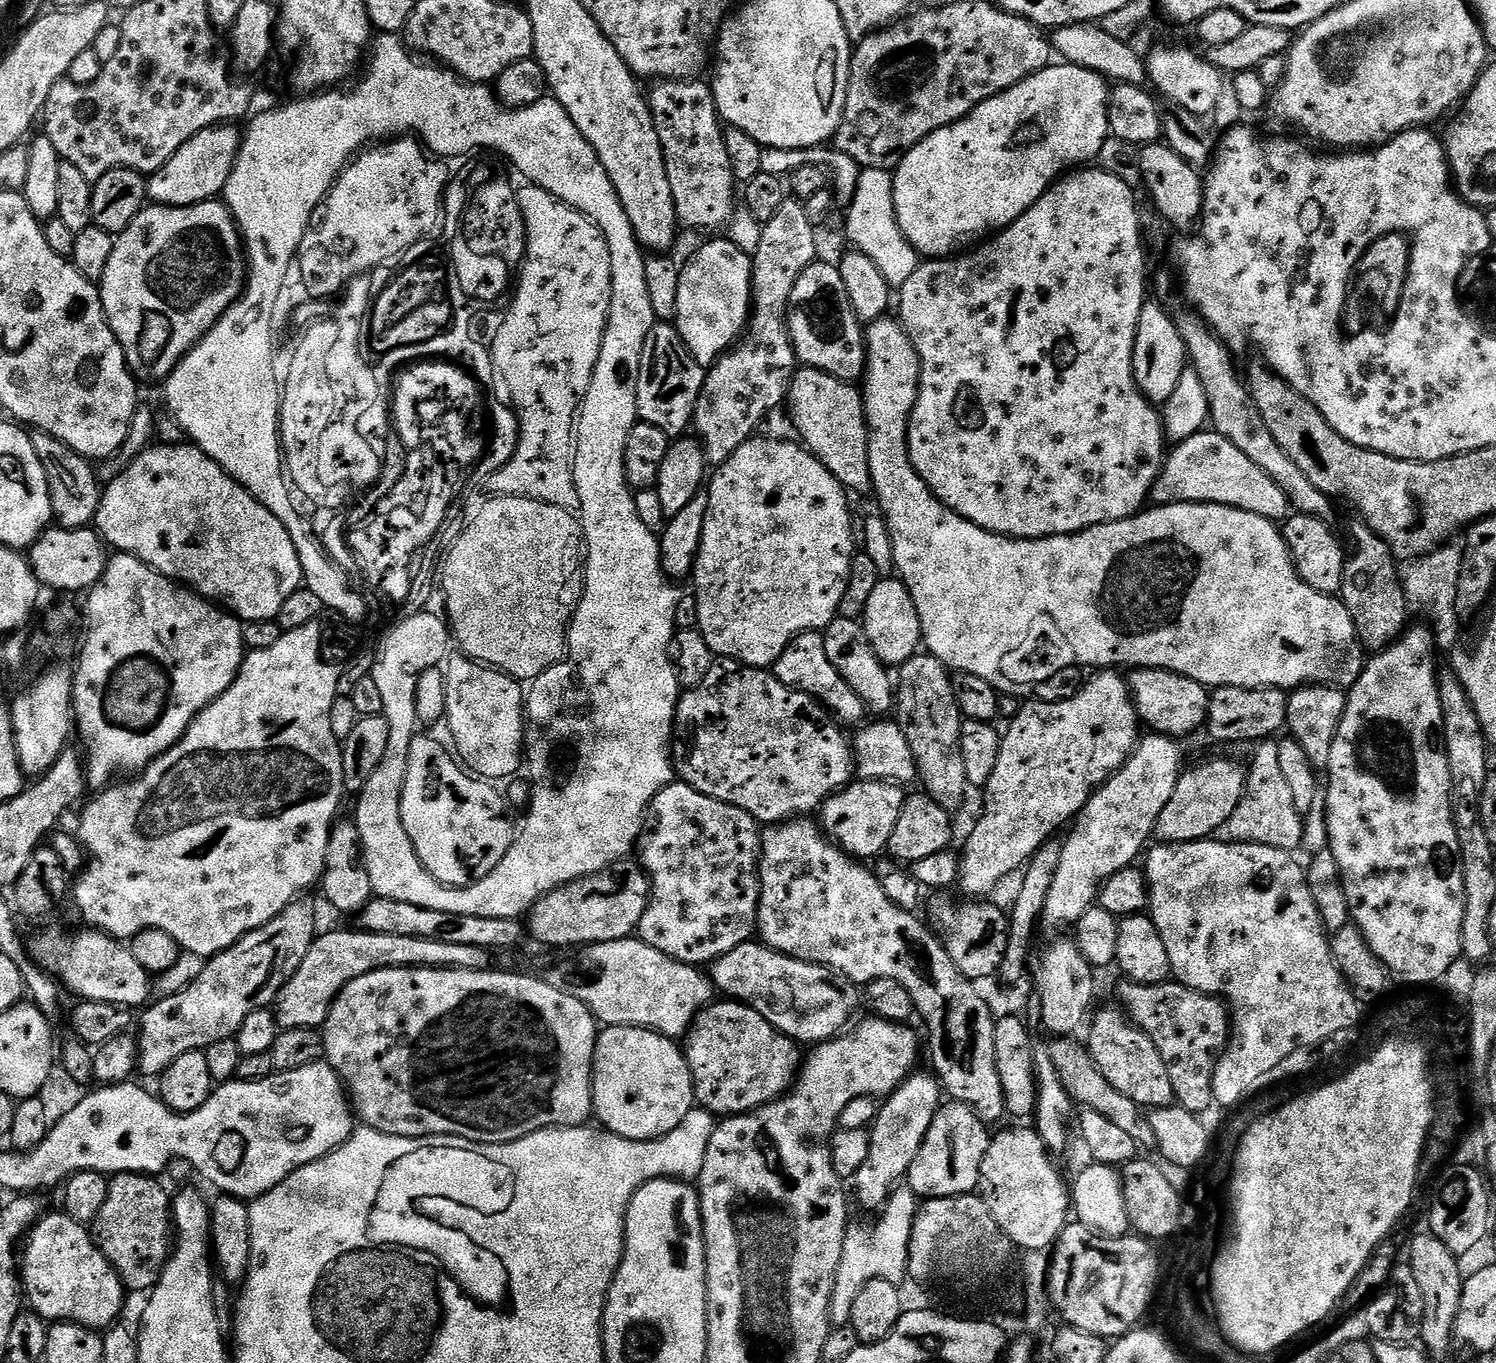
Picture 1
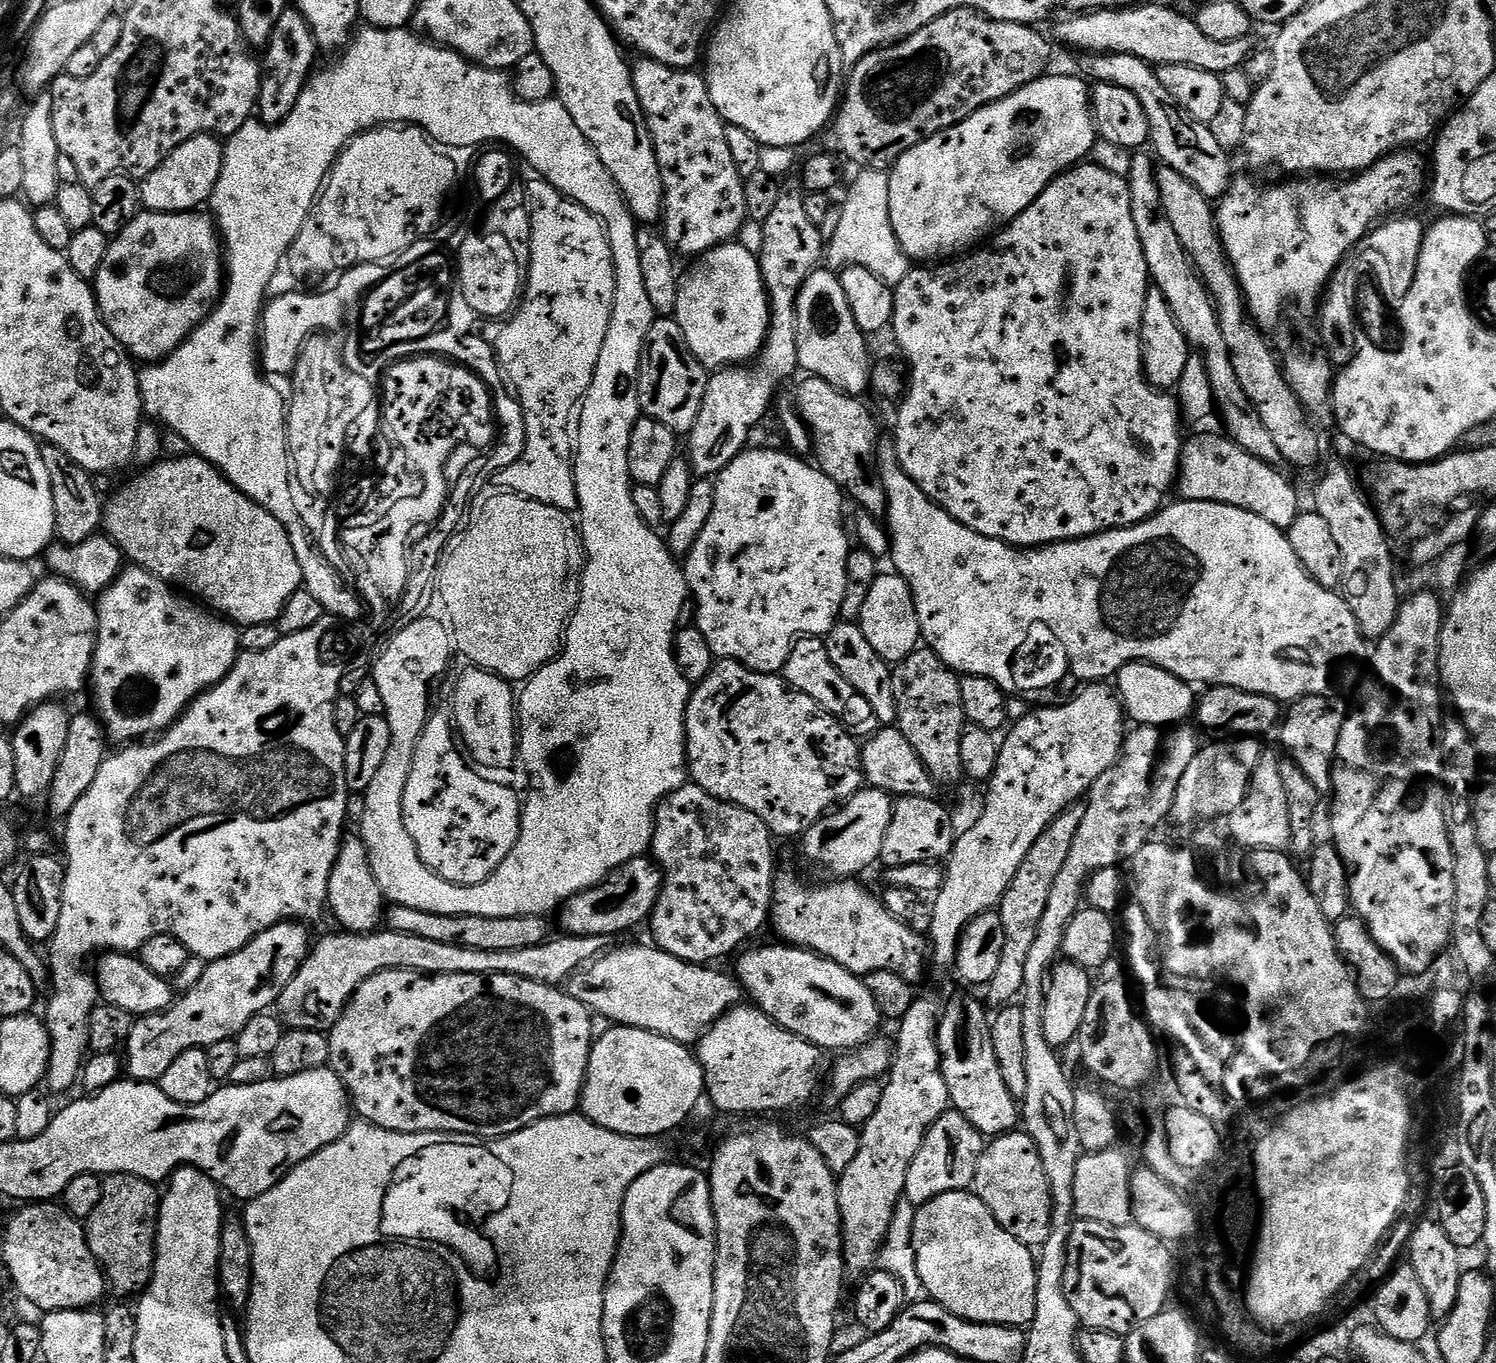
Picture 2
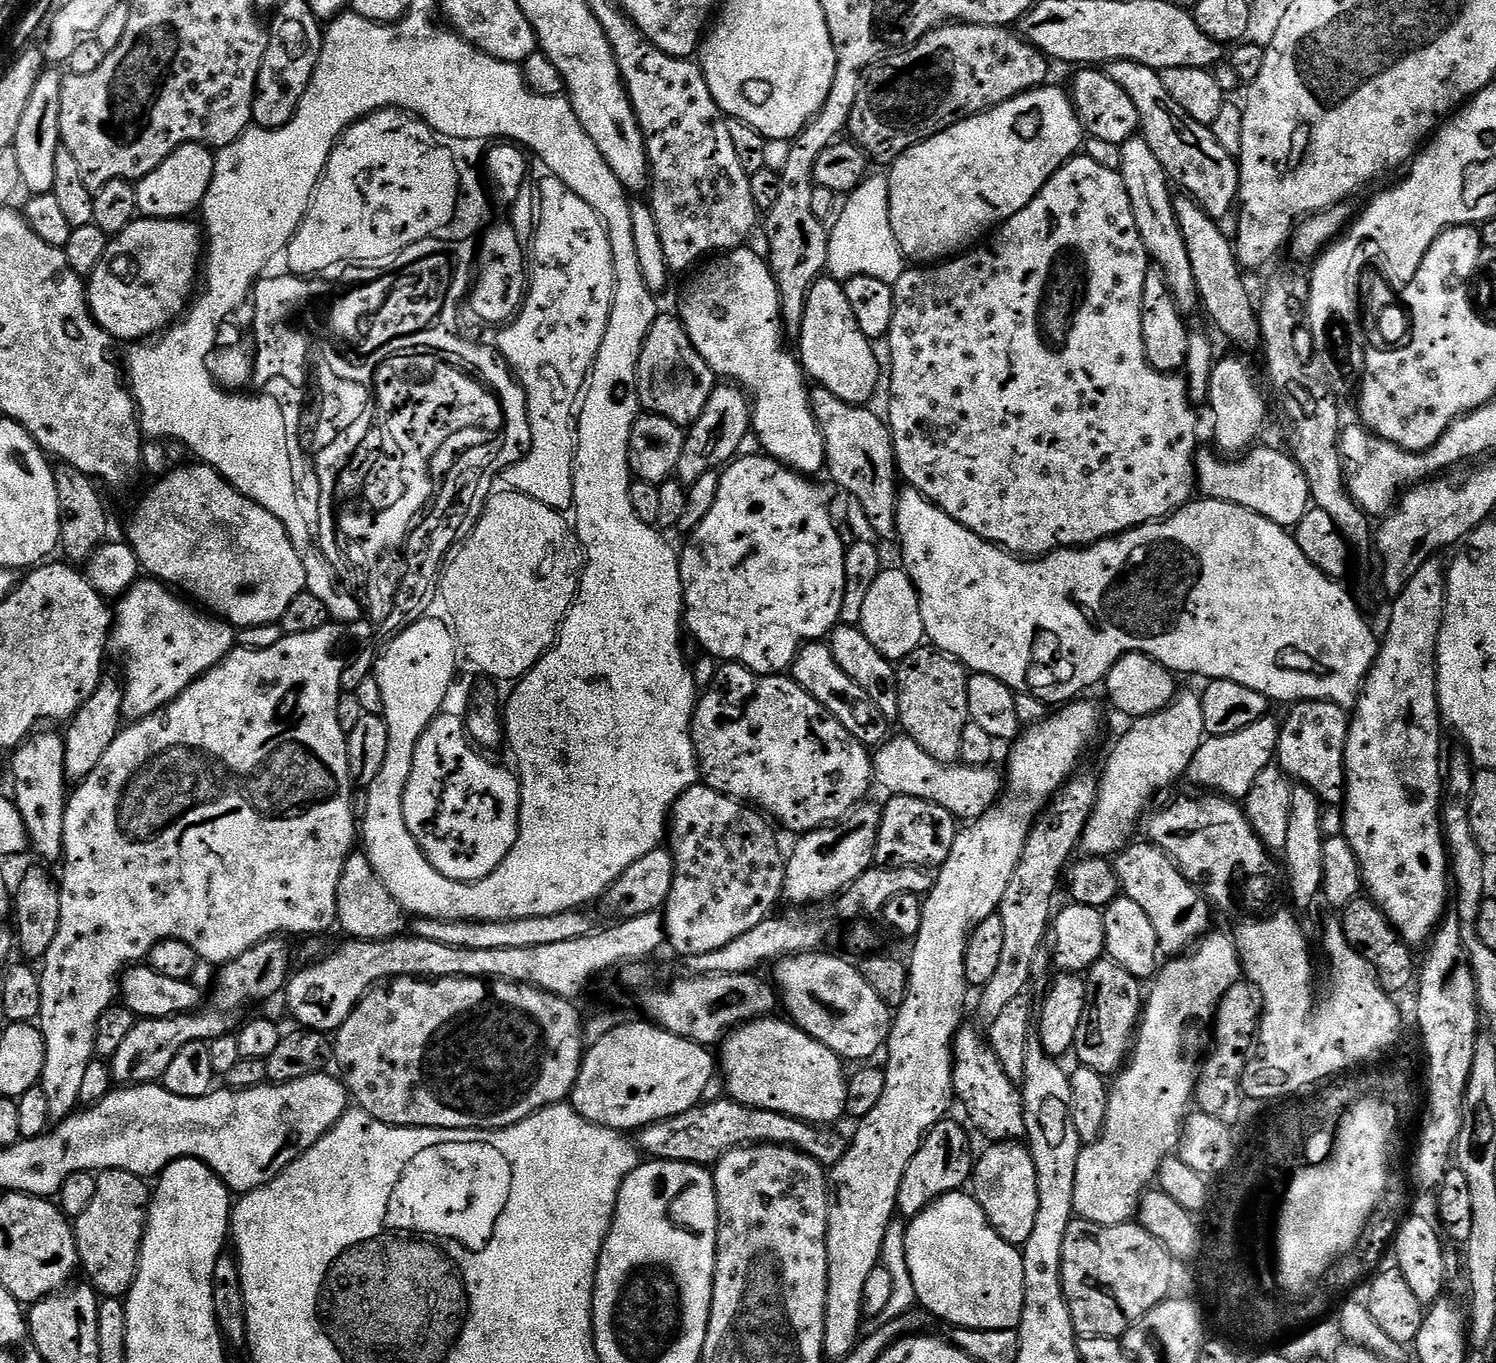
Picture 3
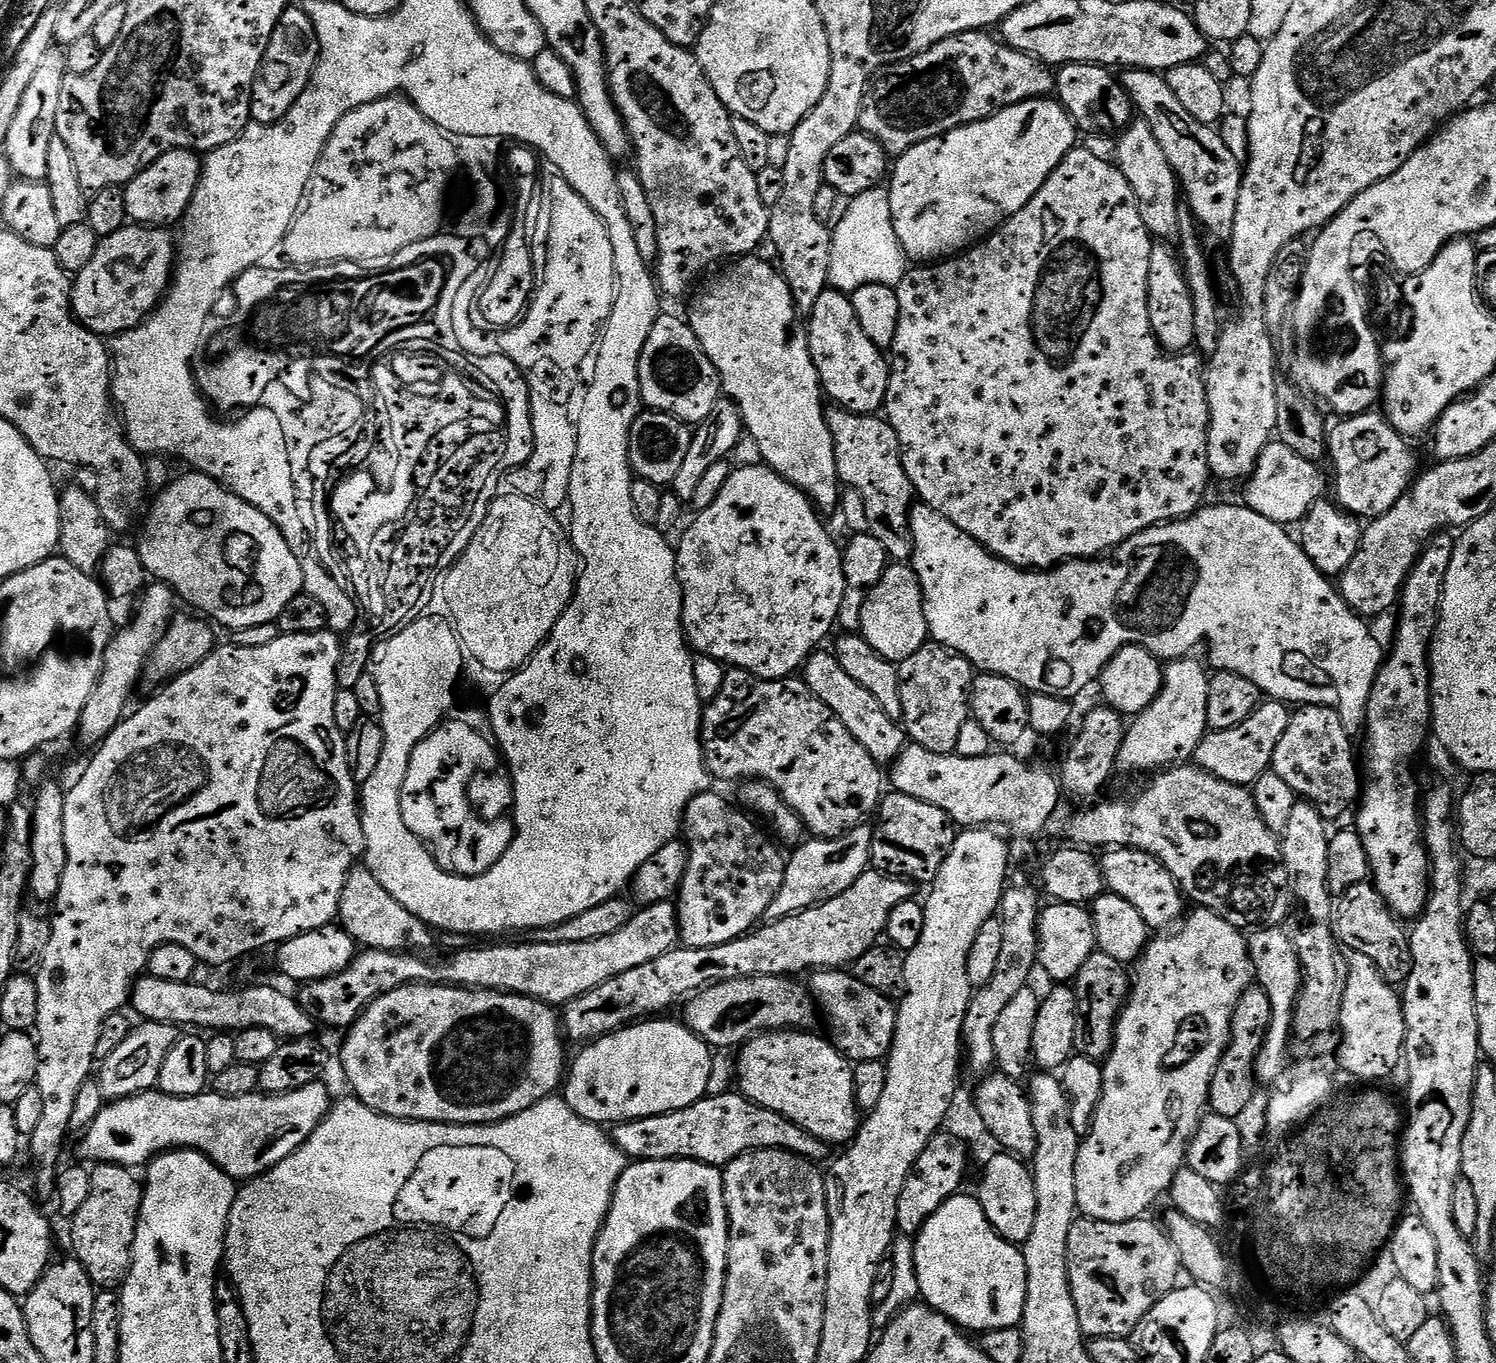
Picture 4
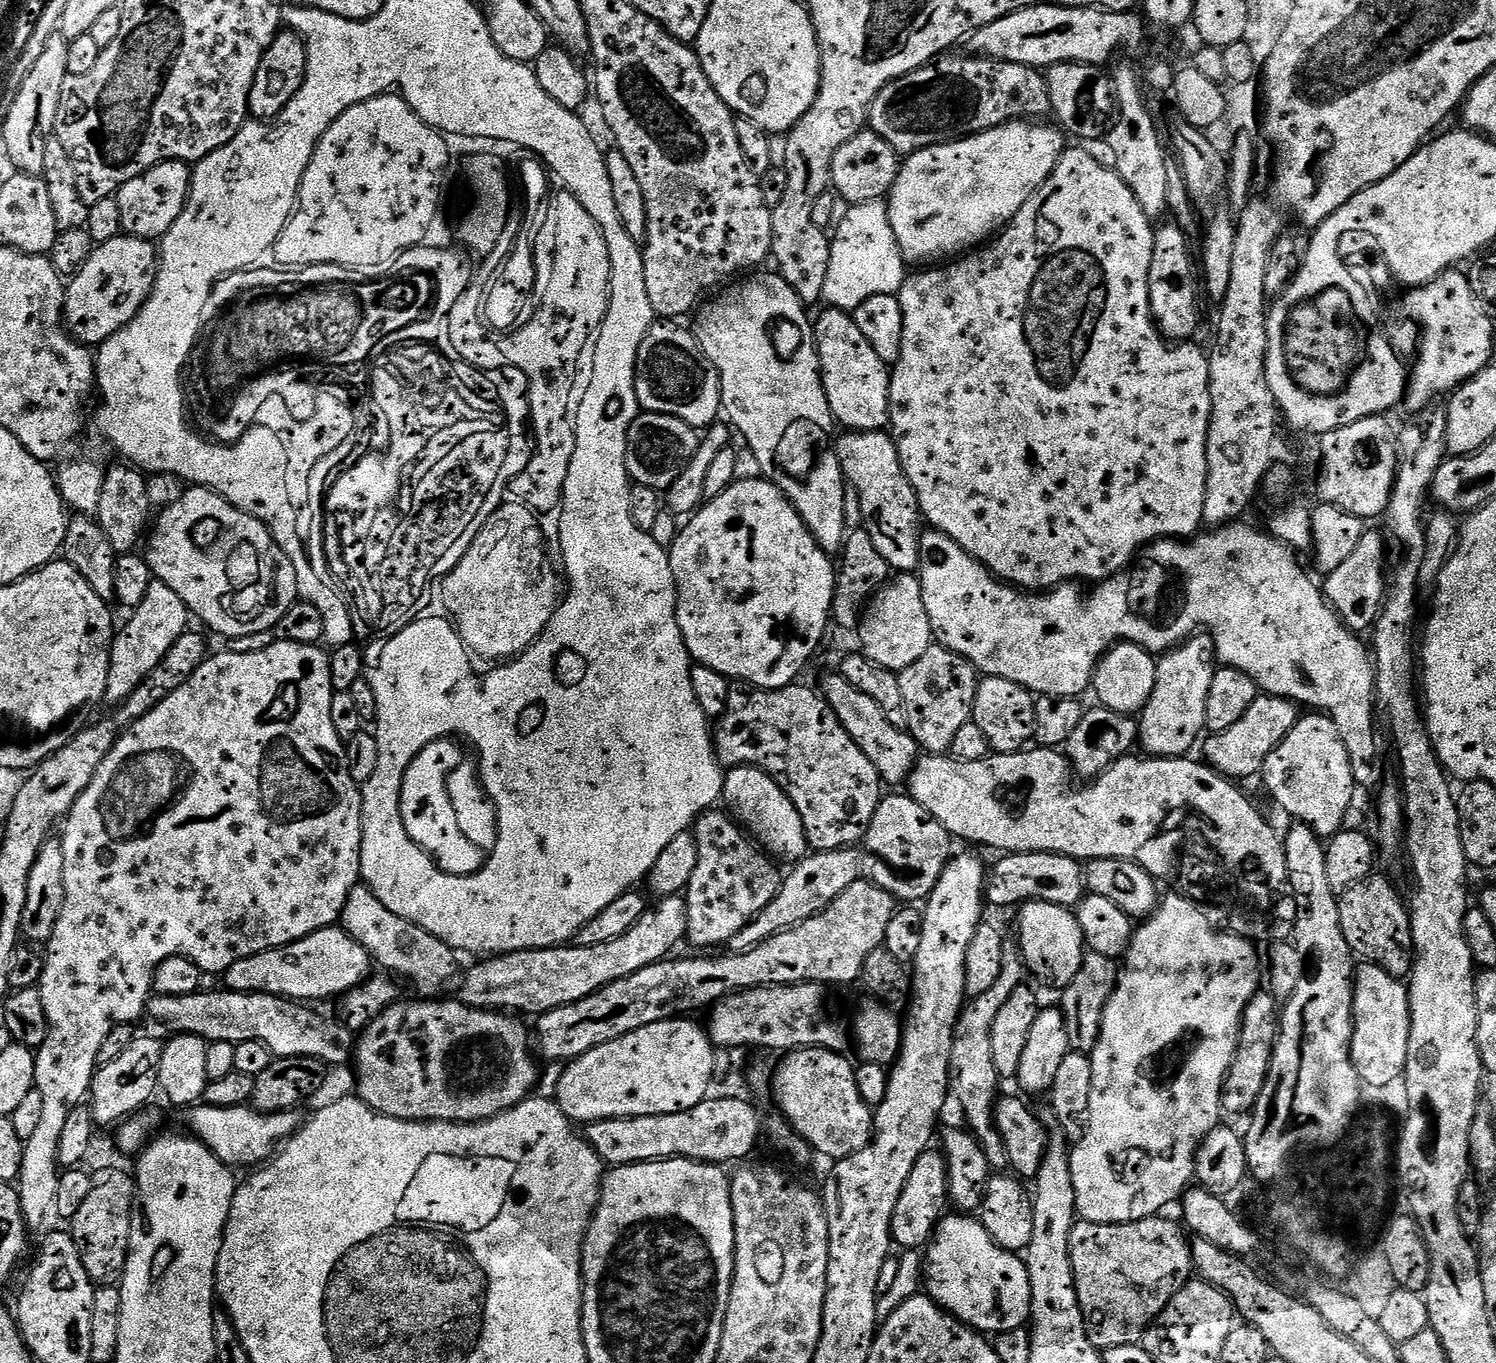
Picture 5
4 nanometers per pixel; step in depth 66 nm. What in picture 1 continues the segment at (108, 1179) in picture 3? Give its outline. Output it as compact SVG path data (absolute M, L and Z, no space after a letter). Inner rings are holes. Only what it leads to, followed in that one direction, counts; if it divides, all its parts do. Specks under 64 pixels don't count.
M122 1172L113 1175L108 1181L108 1193L106 1202L102 1205L102 1211L94 1225L94 1239L106 1254L106 1258L124 1281L127 1291L144 1292L155 1288L160 1280L160 1272L164 1268L173 1247L174 1225L172 1222L172 1201L173 1197L168 1196L166 1189L160 1185L161 1181L154 1176L146 1176L143 1172Z

